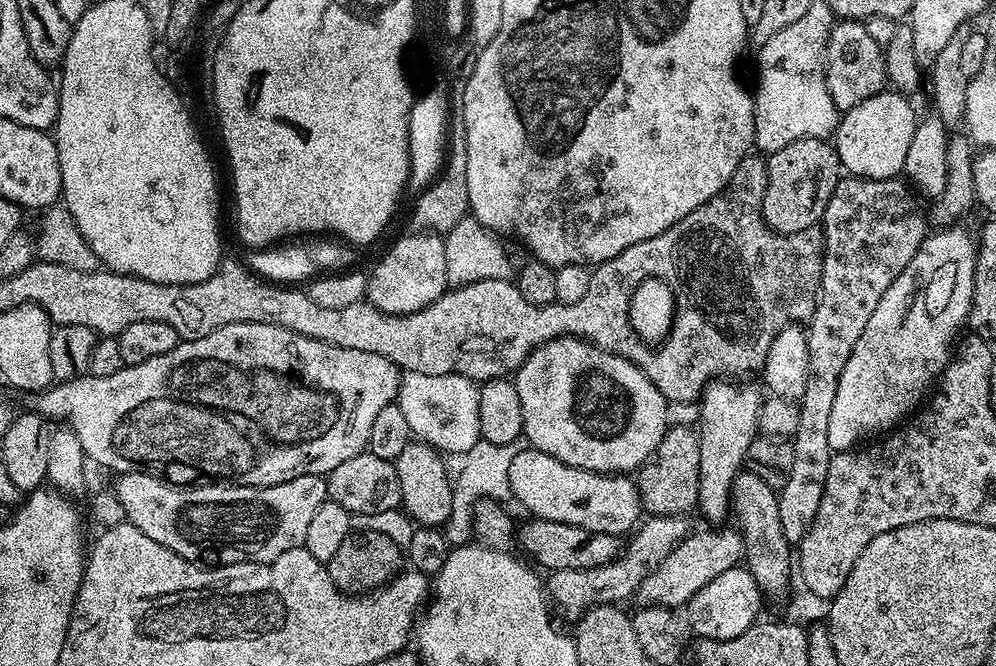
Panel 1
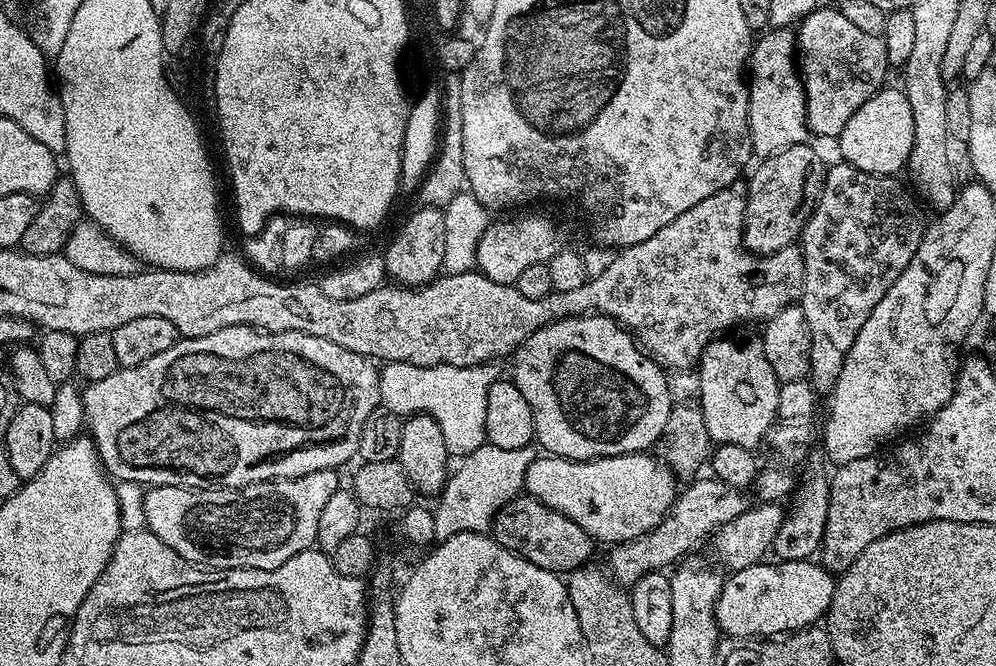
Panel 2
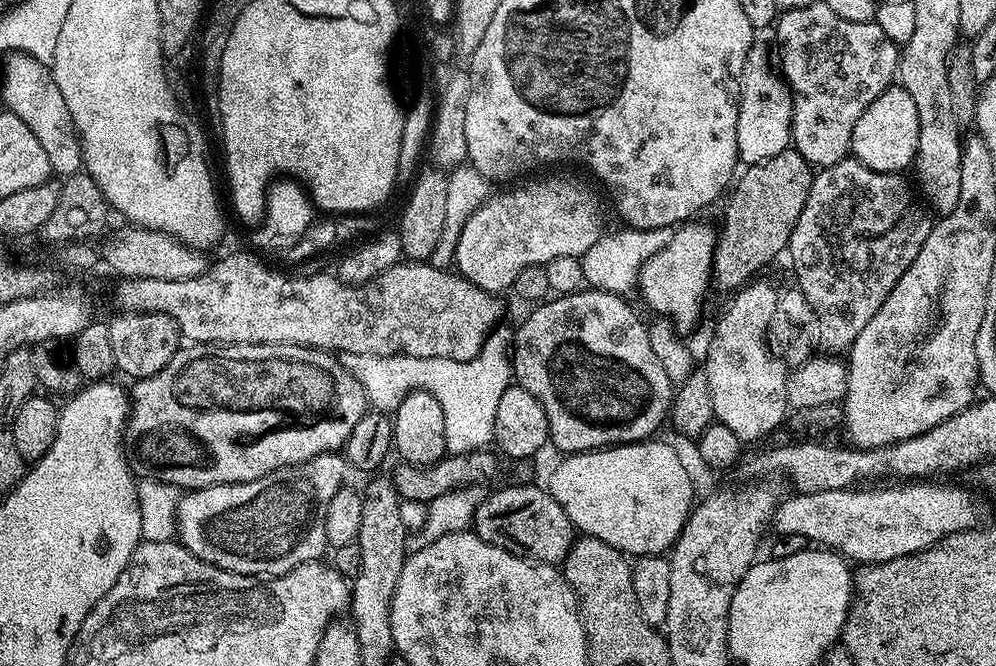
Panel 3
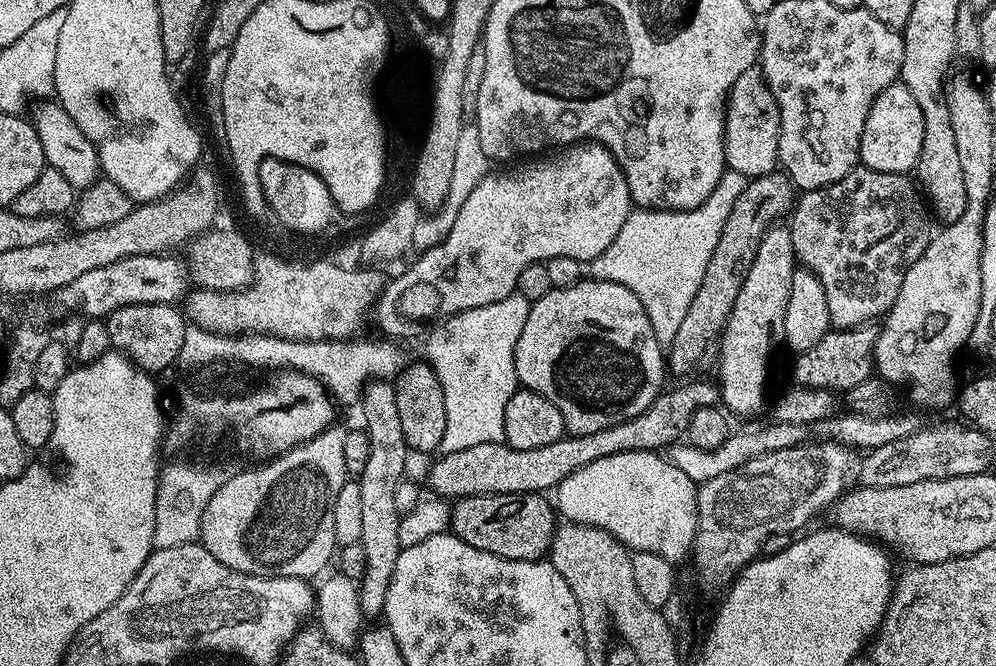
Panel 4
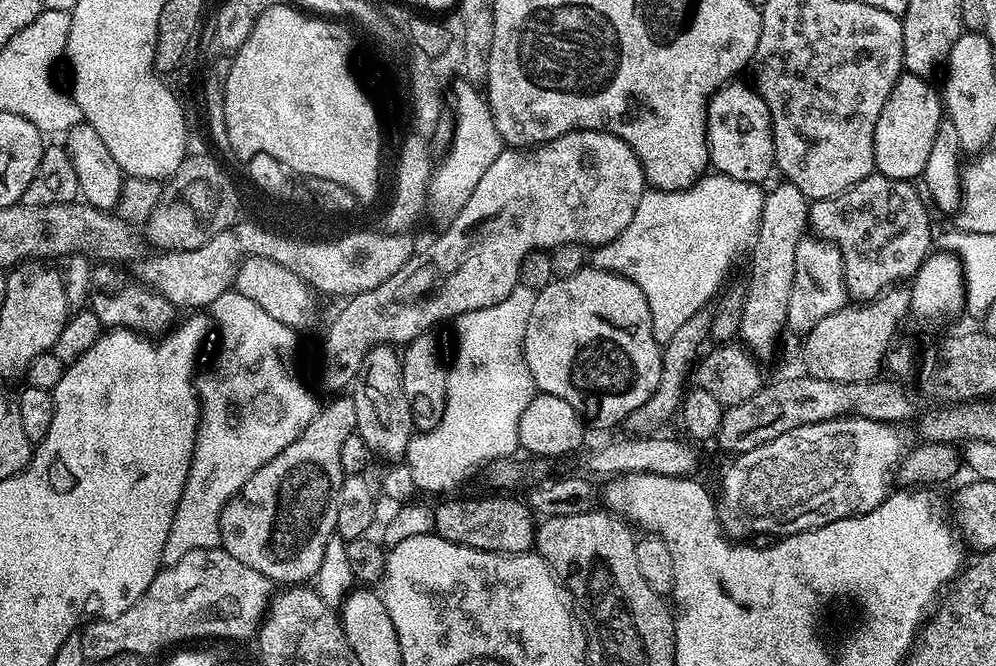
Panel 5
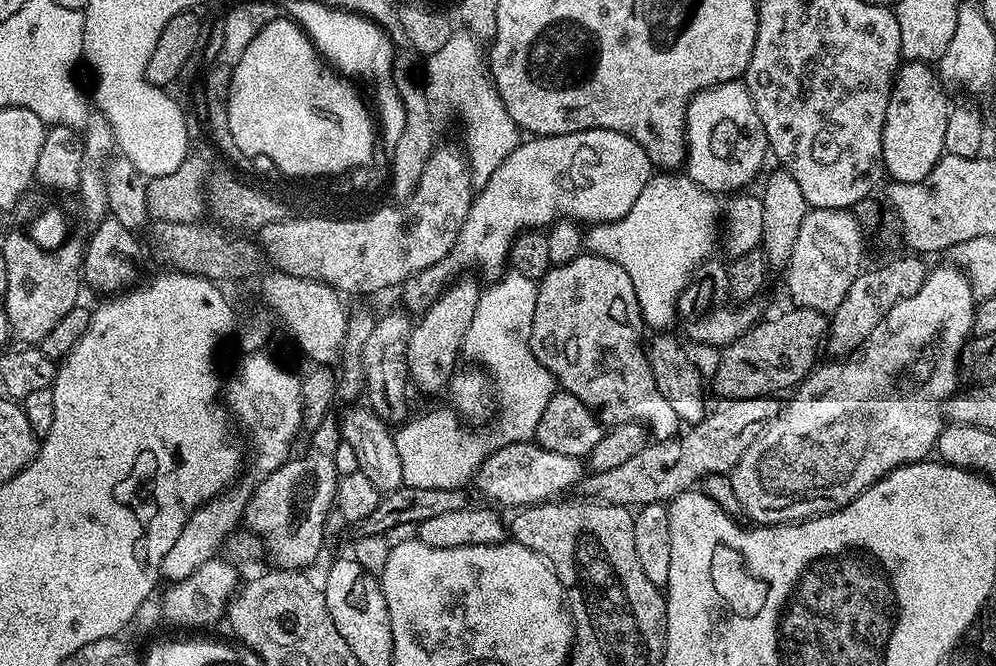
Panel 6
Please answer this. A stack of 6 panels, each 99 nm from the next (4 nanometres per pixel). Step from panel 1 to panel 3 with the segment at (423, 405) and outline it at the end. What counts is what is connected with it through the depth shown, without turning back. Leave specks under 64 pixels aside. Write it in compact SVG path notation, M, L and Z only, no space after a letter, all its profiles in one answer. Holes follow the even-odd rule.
M496 327L479 354L469 360L416 358L403 354L343 354L342 363L346 371L360 383L365 401L378 412L395 413L402 398L411 392L432 392L434 398L438 398L438 406L442 406L448 452L475 452L493 443L494 414L498 410L498 401L514 380L510 359L514 332L511 327L504 327Z

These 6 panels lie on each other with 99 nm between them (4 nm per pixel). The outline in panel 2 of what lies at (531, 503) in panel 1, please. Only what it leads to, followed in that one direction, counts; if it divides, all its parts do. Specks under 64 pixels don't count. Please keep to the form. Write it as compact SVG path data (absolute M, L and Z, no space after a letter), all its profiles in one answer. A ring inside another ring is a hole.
M631 452L621 456L599 456L597 460L567 460L561 456L537 455L526 470L527 495L548 508L566 514L582 530L607 546L624 544L646 534L670 509L678 495L677 477L655 455Z

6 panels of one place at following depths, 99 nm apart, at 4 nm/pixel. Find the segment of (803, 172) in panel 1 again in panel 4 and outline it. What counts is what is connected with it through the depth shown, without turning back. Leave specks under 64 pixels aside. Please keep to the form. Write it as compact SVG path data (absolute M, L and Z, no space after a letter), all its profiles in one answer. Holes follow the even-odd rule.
M780 170L749 179L742 194L738 194L738 202L734 202L734 210L730 210L730 218L726 218L726 226L722 228L722 238L718 238L718 246L714 246L710 262L706 262L702 286L698 286L694 302L690 302L686 309L686 315L674 334L674 342L666 345L666 368L671 375L673 372L676 376L687 377L687 372L695 369L698 358L702 358L706 346L710 346L723 332L734 298L738 298L738 290L742 290L742 282L746 282L746 274L750 274L750 266L754 266L754 254L758 254L762 238L777 222L783 221L793 207L794 185Z

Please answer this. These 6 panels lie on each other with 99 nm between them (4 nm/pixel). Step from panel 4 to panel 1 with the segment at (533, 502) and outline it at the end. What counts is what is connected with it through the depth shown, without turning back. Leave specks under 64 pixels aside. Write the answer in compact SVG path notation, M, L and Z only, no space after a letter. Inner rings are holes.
M528 518L524 525L519 525L518 544L519 540L524 547L523 555L533 565L541 569L548 568L549 573L558 570L590 570L594 566L606 566L622 551L621 541L616 536L605 532L587 532L585 528L570 526L566 522L550 522L535 518Z

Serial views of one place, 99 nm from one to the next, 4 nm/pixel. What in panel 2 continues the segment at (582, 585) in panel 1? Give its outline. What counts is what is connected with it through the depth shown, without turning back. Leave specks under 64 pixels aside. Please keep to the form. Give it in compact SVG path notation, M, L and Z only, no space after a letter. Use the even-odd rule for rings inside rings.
M715 478L700 479L693 479L685 487L689 488L685 492L683 489L677 495L676 501L672 503L672 509L665 514L662 522L658 522L658 526L654 526L638 538L615 545L609 551L612 553L608 556L606 568L617 584L631 586L638 582L638 578L642 578L646 574L671 569L673 565L683 561L691 553L688 551L695 544L702 543L704 539L705 543L716 529L721 528L726 522L730 522L730 518L738 518L738 514L744 511L746 501L740 497L743 496L741 489L731 488L726 482Z

